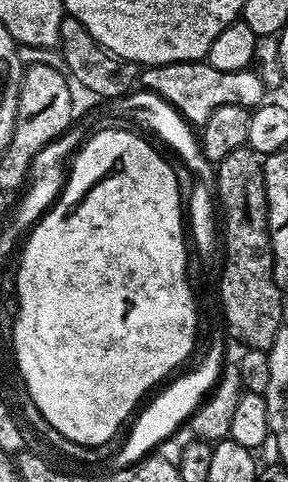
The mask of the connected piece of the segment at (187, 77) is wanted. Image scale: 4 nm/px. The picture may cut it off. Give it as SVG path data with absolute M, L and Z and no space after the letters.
M205 61L147 66L141 72L140 83L145 90L170 103L191 125L206 123L208 117L212 117L212 113L220 109L220 105L240 105L253 109L259 106L268 95L268 89L258 76L257 70L247 69L224 73L220 69L212 69L212 65Z

